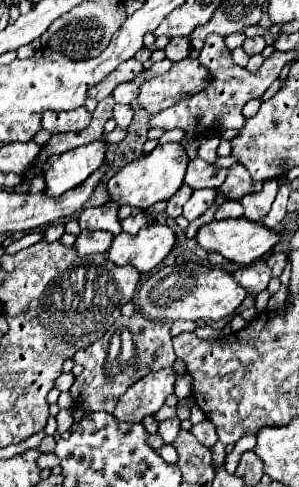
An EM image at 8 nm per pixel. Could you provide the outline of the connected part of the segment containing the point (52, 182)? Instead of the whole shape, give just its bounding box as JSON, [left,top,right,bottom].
[44,140,104,196]

